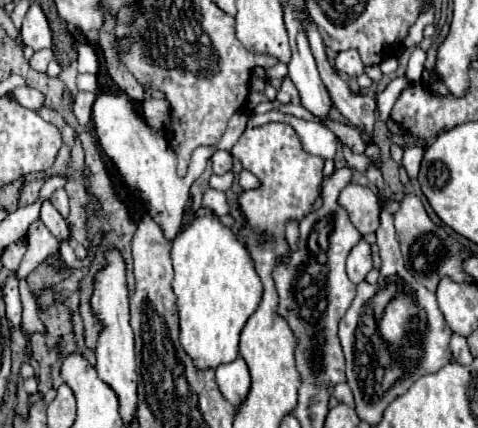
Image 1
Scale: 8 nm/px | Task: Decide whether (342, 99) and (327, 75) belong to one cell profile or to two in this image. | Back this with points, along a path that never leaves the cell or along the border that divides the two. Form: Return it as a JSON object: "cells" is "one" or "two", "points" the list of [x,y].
{"cells":"one","points":[[338,87]]}

